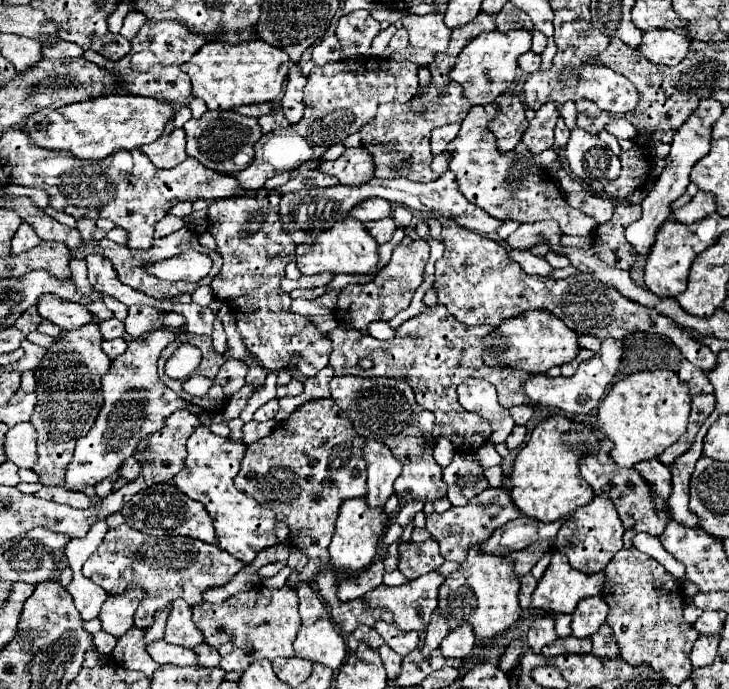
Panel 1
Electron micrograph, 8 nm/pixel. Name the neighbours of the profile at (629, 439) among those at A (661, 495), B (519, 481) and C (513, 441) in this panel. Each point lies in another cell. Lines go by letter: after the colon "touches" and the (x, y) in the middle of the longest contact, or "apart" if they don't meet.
A: touches (644, 460)
B: touches (600, 431)
C: apart

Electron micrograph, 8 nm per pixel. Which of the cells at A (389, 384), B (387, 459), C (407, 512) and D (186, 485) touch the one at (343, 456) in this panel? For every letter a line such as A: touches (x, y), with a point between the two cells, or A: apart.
A: touches (349, 418)
B: touches (366, 467)
C: apart
D: touches (250, 495)

